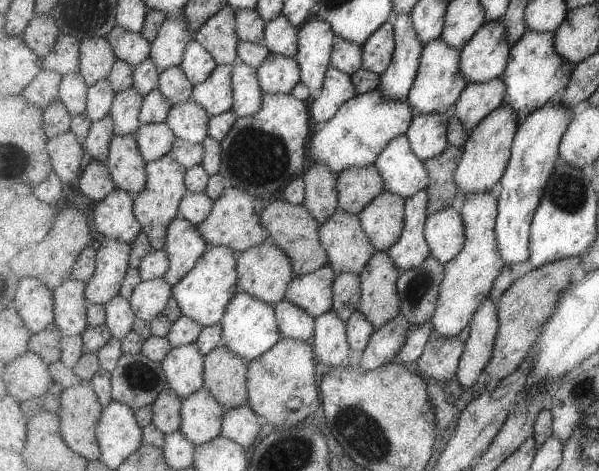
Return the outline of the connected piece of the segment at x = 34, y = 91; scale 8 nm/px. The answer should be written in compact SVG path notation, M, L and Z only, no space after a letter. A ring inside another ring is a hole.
M43 68L37 78L33 79L28 87L25 87L22 95L32 105L45 110L51 103L59 100L62 80L63 76L59 73Z

